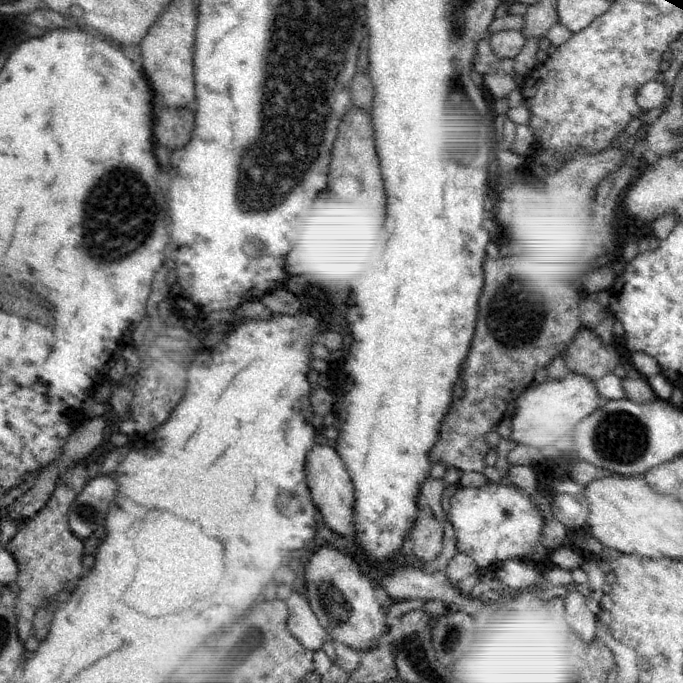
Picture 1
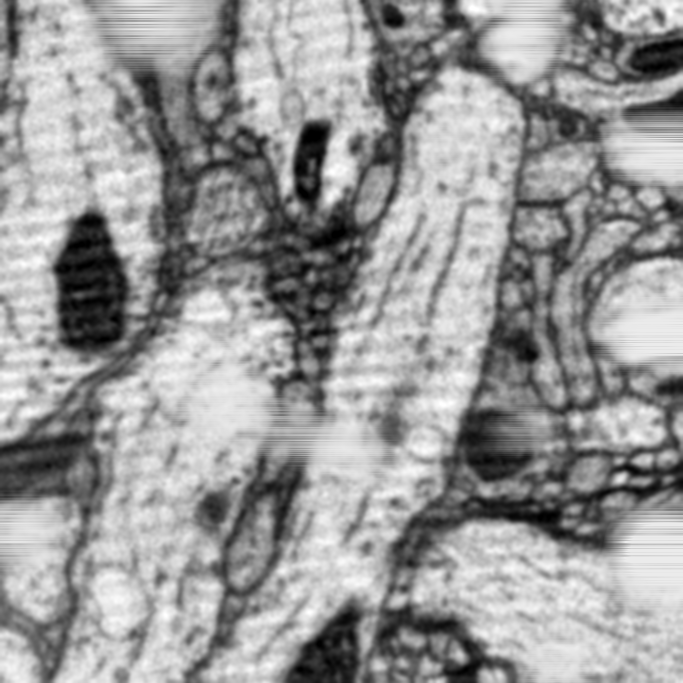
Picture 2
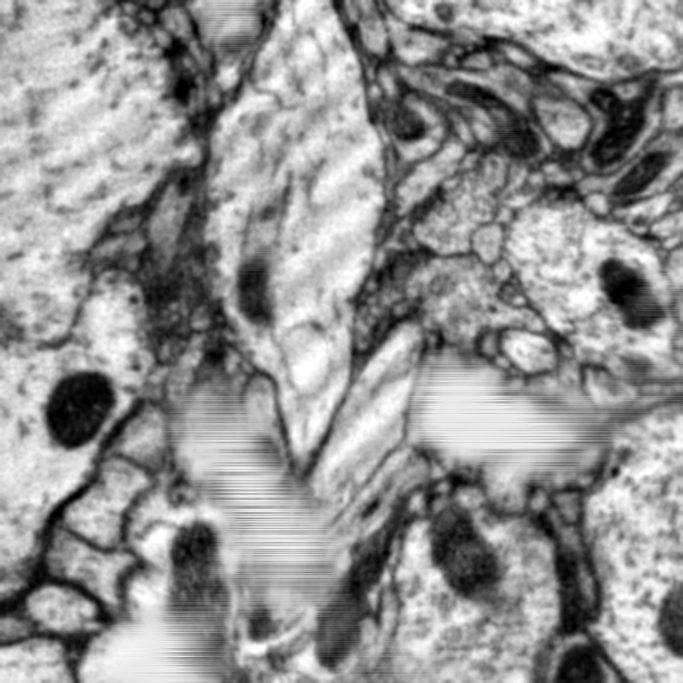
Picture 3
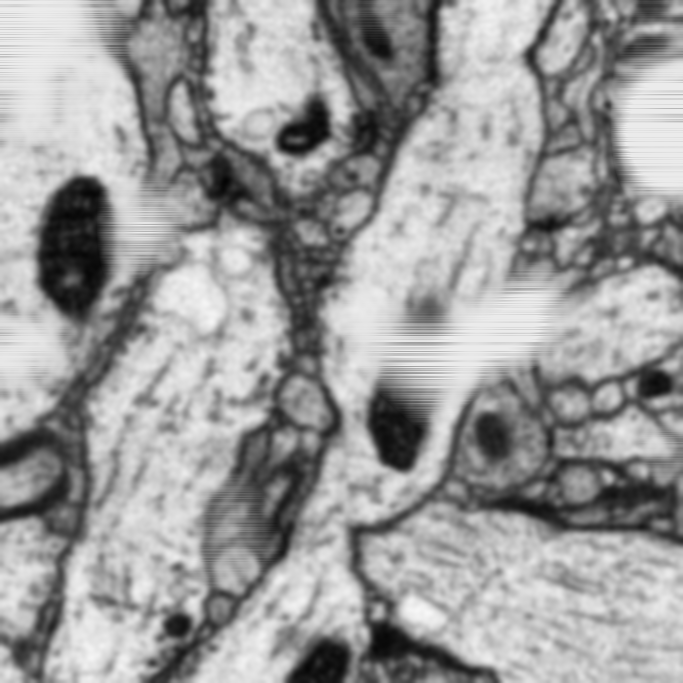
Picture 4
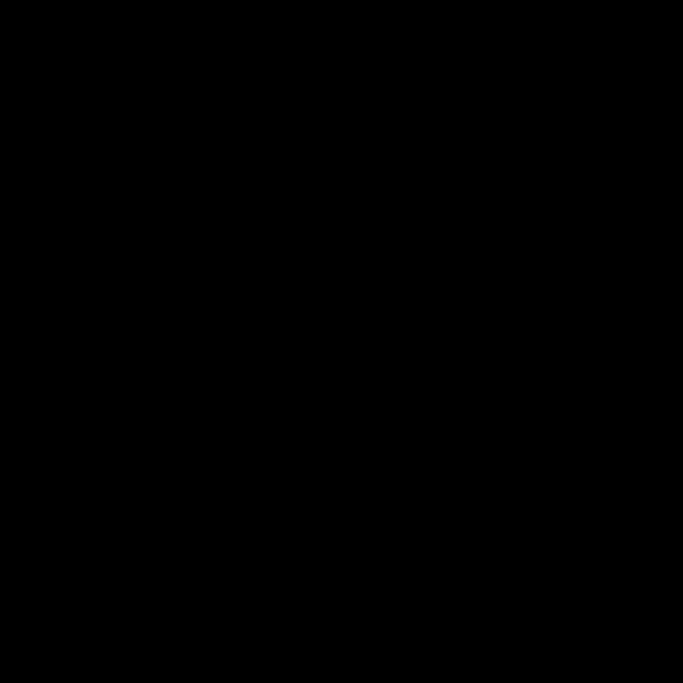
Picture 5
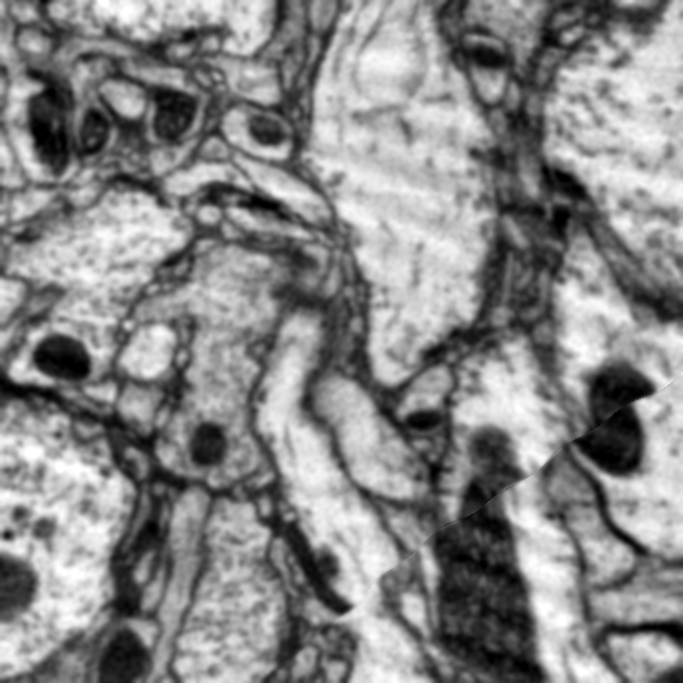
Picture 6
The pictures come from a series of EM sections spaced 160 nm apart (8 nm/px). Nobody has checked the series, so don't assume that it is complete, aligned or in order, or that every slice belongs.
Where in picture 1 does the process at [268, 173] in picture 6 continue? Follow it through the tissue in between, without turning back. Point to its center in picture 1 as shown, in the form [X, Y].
[331, 486]

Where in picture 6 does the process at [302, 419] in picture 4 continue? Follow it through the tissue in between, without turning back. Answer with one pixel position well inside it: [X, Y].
[420, 412]

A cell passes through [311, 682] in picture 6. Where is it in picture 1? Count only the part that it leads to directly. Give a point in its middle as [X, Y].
[539, 17]

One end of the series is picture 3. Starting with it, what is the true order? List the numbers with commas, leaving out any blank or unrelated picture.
3, 6, 1, 2, 4

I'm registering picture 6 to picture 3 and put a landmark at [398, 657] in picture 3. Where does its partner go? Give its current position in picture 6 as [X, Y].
[286, 609]

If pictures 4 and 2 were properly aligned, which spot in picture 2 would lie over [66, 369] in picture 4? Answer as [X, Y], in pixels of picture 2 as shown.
[79, 354]

